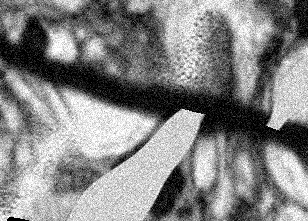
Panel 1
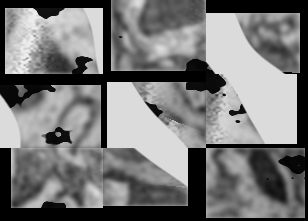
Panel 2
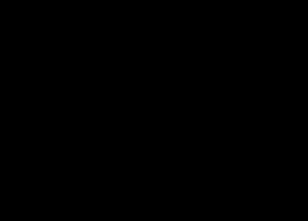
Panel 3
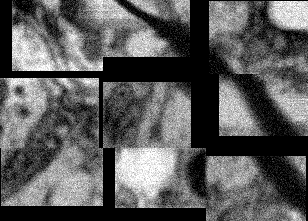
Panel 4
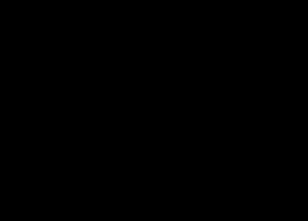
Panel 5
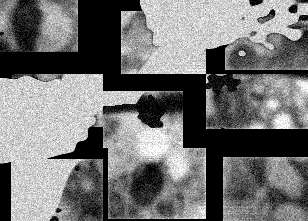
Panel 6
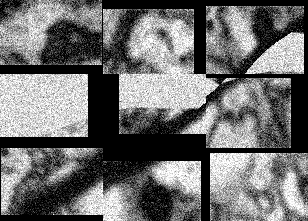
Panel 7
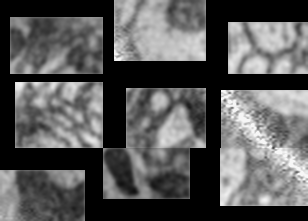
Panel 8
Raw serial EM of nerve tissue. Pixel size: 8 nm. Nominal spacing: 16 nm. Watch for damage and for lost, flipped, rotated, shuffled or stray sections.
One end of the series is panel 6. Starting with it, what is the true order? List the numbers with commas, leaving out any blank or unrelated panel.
6, 8, 1, 4, 7, 2

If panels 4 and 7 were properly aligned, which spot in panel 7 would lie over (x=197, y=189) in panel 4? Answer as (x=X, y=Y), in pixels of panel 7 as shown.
(x=149, y=218)

